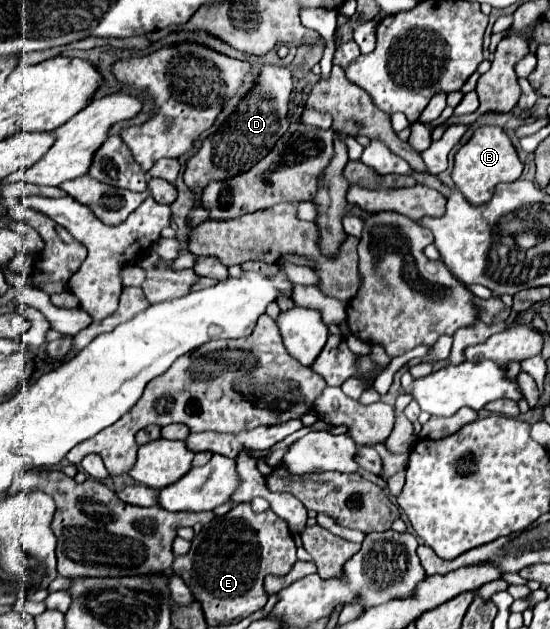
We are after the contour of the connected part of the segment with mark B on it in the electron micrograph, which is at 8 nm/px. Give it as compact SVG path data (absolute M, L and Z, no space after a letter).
M479 127L473 137L455 153L455 167L453 167L453 181L455 187L473 203L481 205L493 197L497 183L511 183L519 179L523 171L523 163L517 157L517 151L509 139L509 135L501 127Z

